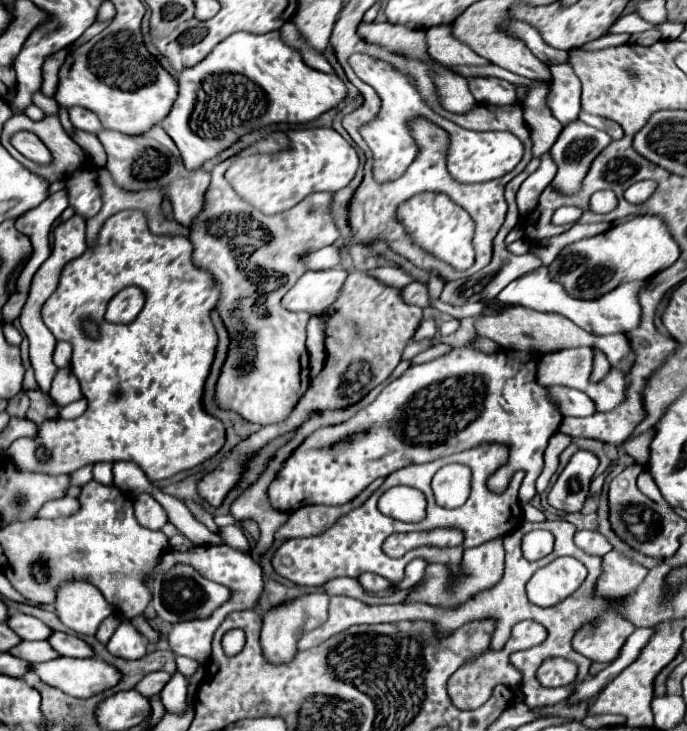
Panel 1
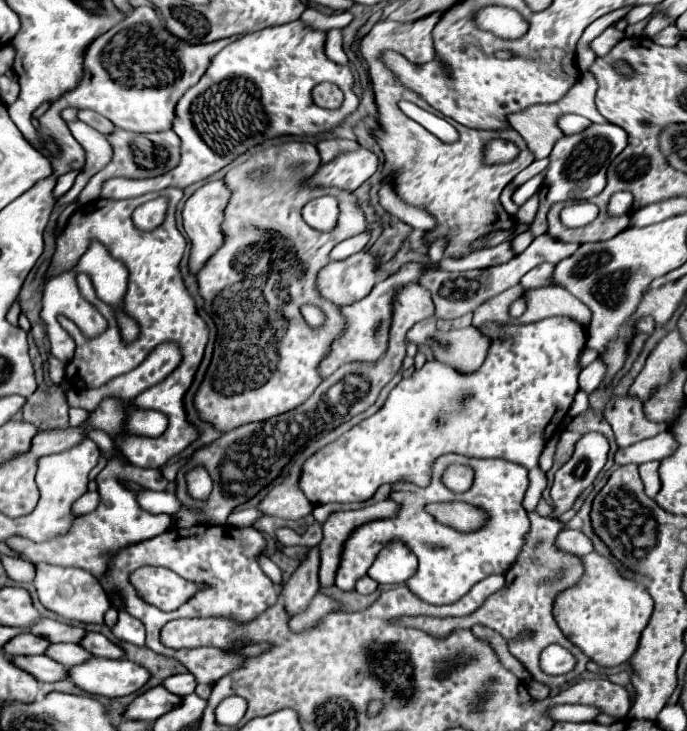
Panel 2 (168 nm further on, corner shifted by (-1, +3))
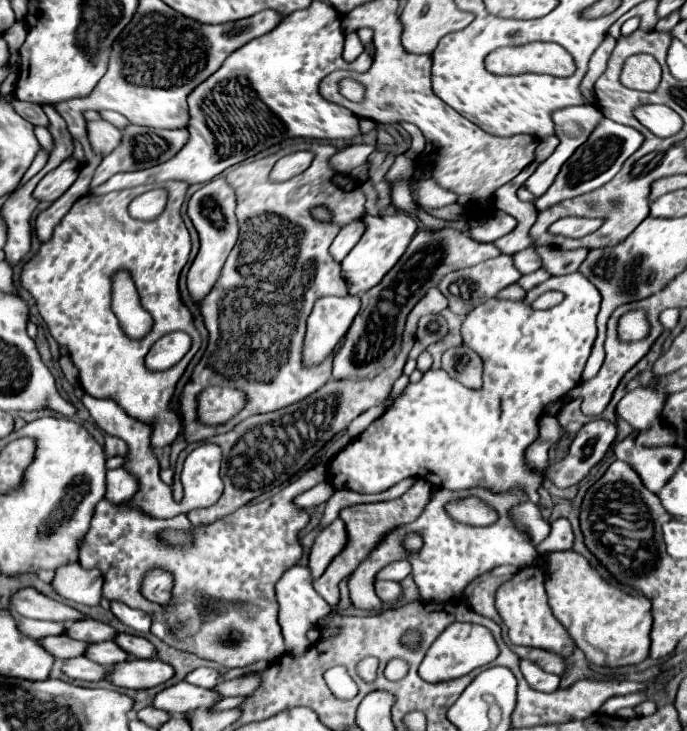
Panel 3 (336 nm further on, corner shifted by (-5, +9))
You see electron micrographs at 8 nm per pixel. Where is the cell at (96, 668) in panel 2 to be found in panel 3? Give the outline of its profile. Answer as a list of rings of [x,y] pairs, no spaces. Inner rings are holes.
[[[130,658],[122,664],[110,666],[106,680],[116,686],[122,686],[122,688],[140,690],[140,688],[152,688],[158,684],[164,684],[168,678],[172,678],[172,674],[174,674],[172,666],[168,666],[162,660]]]

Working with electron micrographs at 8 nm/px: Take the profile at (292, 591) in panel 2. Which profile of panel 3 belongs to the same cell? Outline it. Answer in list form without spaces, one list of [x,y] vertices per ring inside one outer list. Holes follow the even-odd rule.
[[[336,518],[330,526],[326,526],[318,538],[314,540],[314,546],[308,556],[308,568],[312,572],[312,580],[320,578],[332,558],[344,548],[346,544],[346,528],[340,518]]]

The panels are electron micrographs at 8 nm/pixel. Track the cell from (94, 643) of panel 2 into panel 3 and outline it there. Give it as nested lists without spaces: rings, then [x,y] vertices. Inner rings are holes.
[[[116,634],[114,636],[114,642],[124,650],[128,652],[130,656],[134,658],[152,658],[156,654],[154,646],[142,638],[142,636],[132,636],[132,634]]]

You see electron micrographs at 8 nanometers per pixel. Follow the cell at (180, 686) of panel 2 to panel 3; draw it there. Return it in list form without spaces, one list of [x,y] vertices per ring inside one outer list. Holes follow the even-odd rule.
[[[196,668],[190,674],[186,674],[184,682],[198,684],[202,688],[214,688],[218,684],[218,678],[220,678],[220,674],[214,668]]]

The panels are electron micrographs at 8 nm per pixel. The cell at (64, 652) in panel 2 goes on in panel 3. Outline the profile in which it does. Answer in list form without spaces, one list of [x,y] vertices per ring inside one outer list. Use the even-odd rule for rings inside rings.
[[[108,640],[108,642],[90,644],[90,648],[86,648],[86,658],[102,666],[112,666],[112,664],[128,660],[128,654],[122,652],[122,648],[118,648],[114,642]]]

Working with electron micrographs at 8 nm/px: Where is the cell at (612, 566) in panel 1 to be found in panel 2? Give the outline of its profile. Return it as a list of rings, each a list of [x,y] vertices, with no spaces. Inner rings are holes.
[[[590,552],[582,556],[582,566],[584,574],[578,584],[556,596],[554,620],[564,636],[592,662],[598,666],[620,666],[634,656],[640,634],[652,616],[654,600],[642,584],[622,578],[606,556]]]

